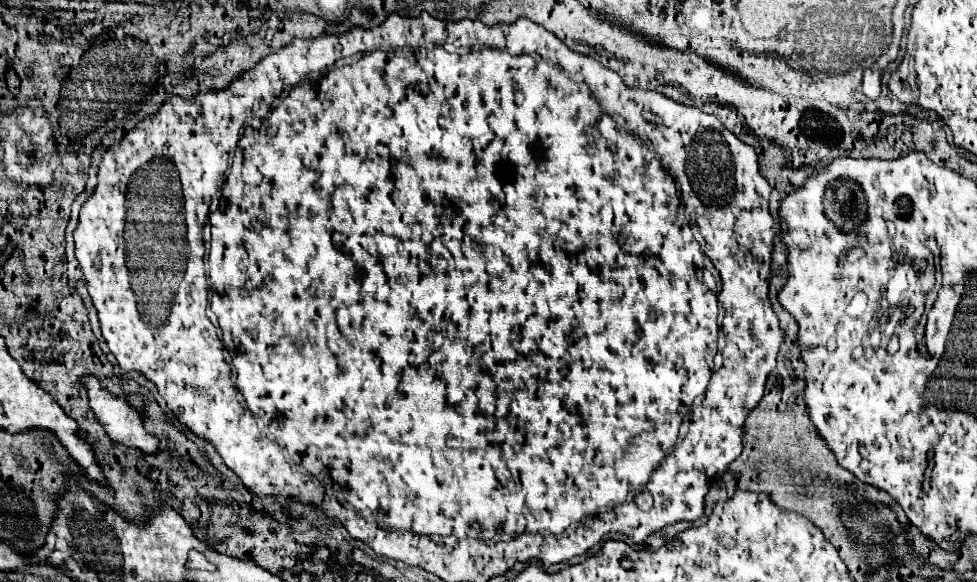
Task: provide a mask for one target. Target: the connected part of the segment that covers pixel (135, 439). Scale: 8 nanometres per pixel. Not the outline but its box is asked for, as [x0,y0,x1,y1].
[83,376,157,452]

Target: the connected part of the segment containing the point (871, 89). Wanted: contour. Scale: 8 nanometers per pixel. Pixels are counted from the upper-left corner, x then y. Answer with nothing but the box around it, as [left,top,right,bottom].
[861,68,881,100]

